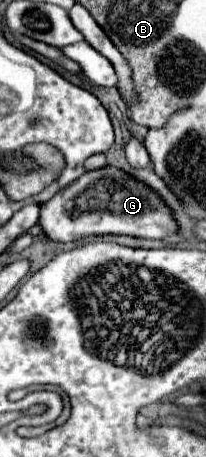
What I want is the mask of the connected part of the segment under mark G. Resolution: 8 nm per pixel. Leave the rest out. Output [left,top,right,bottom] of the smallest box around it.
[39,167,179,241]

